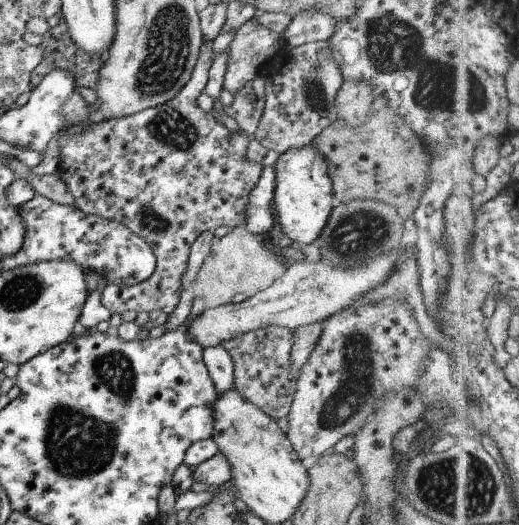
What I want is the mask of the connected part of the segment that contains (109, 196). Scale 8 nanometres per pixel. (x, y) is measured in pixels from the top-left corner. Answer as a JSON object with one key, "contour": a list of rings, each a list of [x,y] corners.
{"contour":[[[204,40],[200,44],[199,54],[191,71],[188,81],[184,84],[184,87],[180,91],[176,92],[176,95],[172,96],[166,103],[160,106],[154,106],[139,111],[134,115],[118,118],[117,120],[109,119],[106,121],[92,123],[81,131],[79,136],[62,136],[55,137],[53,140],[53,146],[58,155],[62,157],[62,163],[58,169],[59,178],[66,184],[68,191],[71,193],[73,199],[73,205],[78,208],[83,214],[94,214],[109,220],[117,221],[121,223],[127,230],[130,230],[136,237],[143,239],[147,242],[148,247],[151,247],[152,253],[155,257],[154,271],[143,282],[134,284],[131,287],[127,286],[115,286],[114,284],[106,283],[105,286],[100,288],[100,303],[112,314],[122,313],[122,311],[144,311],[144,313],[150,313],[151,311],[158,310],[163,311],[167,316],[172,313],[174,307],[178,303],[178,296],[180,293],[180,278],[184,273],[187,266],[187,259],[189,256],[190,246],[195,242],[195,239],[200,237],[202,232],[212,232],[216,227],[225,225],[226,227],[238,227],[244,226],[246,223],[247,215],[244,213],[246,202],[252,188],[256,185],[261,174],[262,166],[257,163],[252,163],[245,156],[245,149],[249,144],[250,137],[246,135],[242,130],[230,131],[220,121],[216,121],[210,115],[202,111],[197,106],[197,97],[202,93],[205,85],[207,84],[207,71],[211,66],[211,60],[213,59],[210,40]]]}

